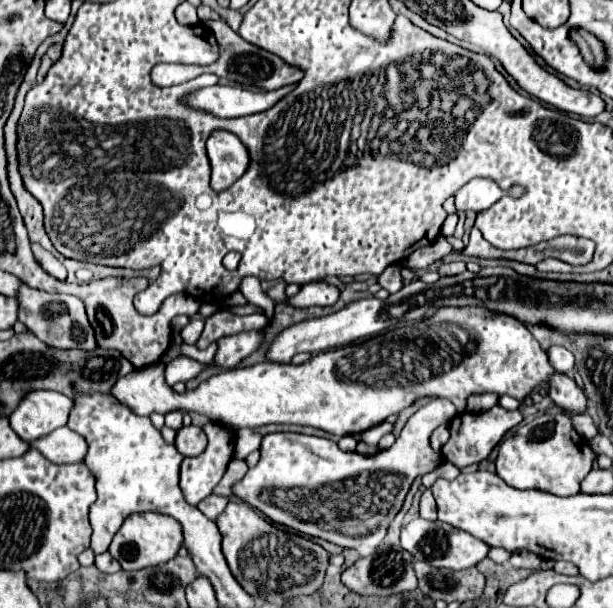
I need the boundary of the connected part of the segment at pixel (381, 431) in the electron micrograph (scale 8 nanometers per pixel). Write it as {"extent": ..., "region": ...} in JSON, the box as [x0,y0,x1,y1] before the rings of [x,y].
{"extent":[362,421,393,446],"region":[[[384,421],[382,424],[363,432],[362,442],[366,442],[366,444],[373,446],[378,446],[380,439],[384,435],[393,432],[393,428],[393,424]]]}

